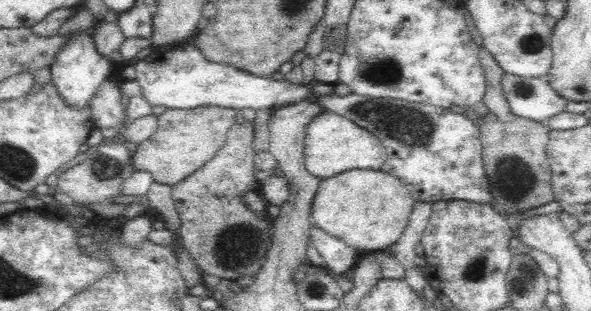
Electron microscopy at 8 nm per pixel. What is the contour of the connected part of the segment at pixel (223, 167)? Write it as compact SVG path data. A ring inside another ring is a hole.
M245 121L234 123L226 134L226 145L202 168L192 172L190 176L186 176L184 180L171 185L171 195L180 215L181 227L178 231L179 238L182 239L182 248L190 254L194 264L202 274L210 274L217 276L221 281L234 282L241 276L256 276L264 262L272 236L272 218L268 213L257 213L246 207L246 203L240 198L243 193L257 191L259 183L254 178L254 122Z

